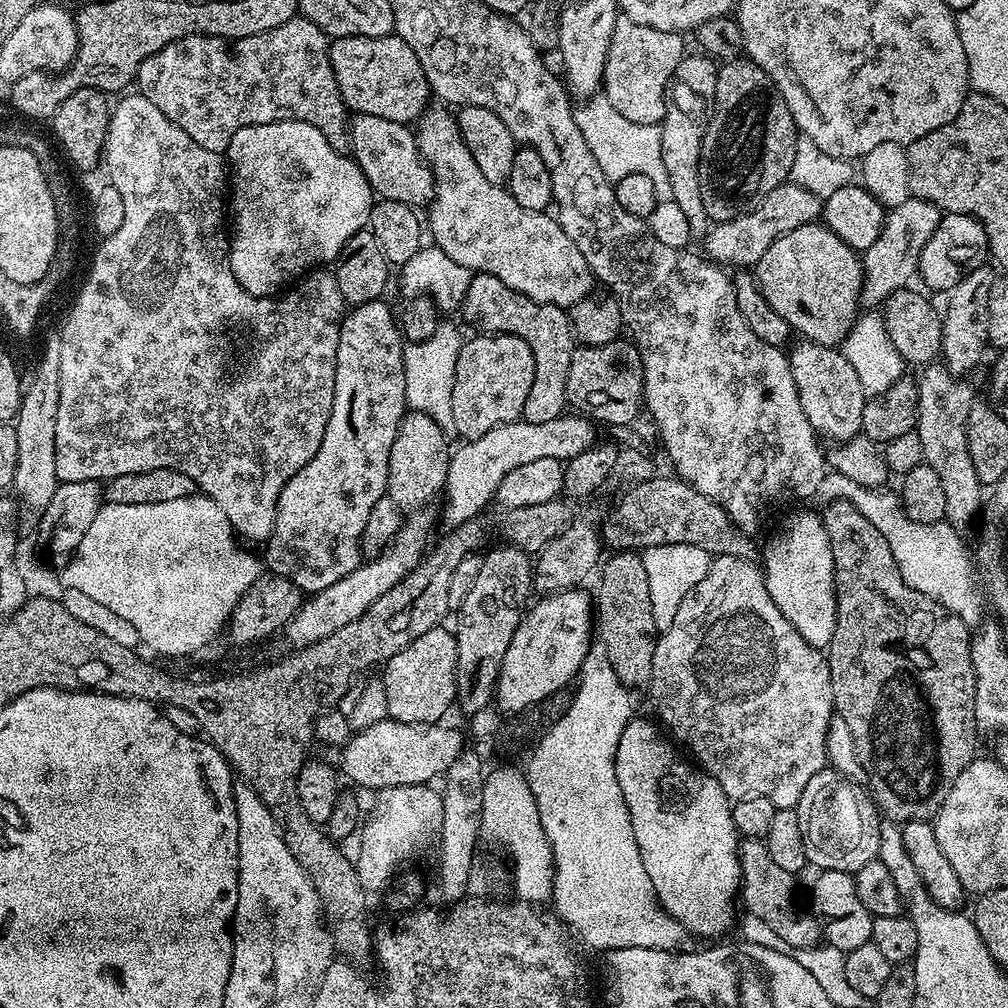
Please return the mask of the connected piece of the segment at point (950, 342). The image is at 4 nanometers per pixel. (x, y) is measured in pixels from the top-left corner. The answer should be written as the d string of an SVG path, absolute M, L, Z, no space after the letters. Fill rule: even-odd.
M988 266L975 268L966 274L947 293L948 305L943 305L944 337L942 338L942 362L953 374L961 378L967 377L980 364L984 351L989 351L988 331L990 330L990 306L986 301L990 298L990 286L994 286L997 273L991 272Z

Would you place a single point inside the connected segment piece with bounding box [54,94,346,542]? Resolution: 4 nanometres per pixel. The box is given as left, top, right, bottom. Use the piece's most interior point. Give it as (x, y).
(165, 362)

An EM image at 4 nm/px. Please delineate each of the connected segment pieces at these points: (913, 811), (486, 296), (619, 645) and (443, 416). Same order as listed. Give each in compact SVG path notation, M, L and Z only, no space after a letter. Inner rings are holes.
M834 500L827 505L828 508L822 512L826 534L830 538L830 547L833 550L834 560L834 582L836 583L837 598L837 625L834 629L833 640L829 642L826 649L826 659L830 666L830 682L834 686L834 712L837 717L846 722L847 729L853 734L854 750L857 752L858 762L865 771L867 791L877 808L887 819L895 820L903 826L910 820L931 821L938 814L942 802L946 802L946 794L950 794L950 786L966 770L971 760L977 759L976 719L974 718L974 666L970 662L970 628L964 623L964 619L955 612L946 610L934 598L906 586L898 566L894 562L894 554L890 554L890 546L886 546L886 538L878 534L874 522L870 518L862 518L856 507L848 500Z
M485 272L473 275L470 290L462 305L462 313L470 323L484 334L509 332L511 336L522 338L534 354L536 377L530 394L526 394L526 406L523 419L530 422L554 422L554 418L565 415L568 399L566 398L566 378L570 374L570 358L574 358L578 347L572 334L565 309L553 304L539 304L518 290L510 290L506 282L498 282Z
M620 550L612 557L605 559L603 563L599 565L598 577L600 581L596 584L596 592L594 591L594 624L598 629L599 643L603 644L604 648L608 652L610 658L610 666L614 666L614 672L618 674L618 678L628 687L629 690L637 690L636 688L647 689L652 682L652 667L654 666L654 650L656 649L656 642L658 639L658 633L654 626L654 606L650 602L650 577L646 574L646 562L643 555L636 550Z
M441 322L437 324L434 334L430 334L430 338L409 343L404 350L406 405L413 412L421 412L430 418L434 418L434 422L438 422L438 426L446 434L452 434L456 431L454 414L452 413L452 399L454 398L454 366L458 366L461 343L462 335L460 336L459 330L452 324Z

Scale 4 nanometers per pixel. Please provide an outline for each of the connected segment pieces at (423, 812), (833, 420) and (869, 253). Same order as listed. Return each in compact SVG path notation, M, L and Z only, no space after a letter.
M431 783L418 785L400 785L384 788L375 793L376 805L372 808L372 817L365 819L359 833L360 849L354 852L354 863L358 878L365 892L375 894L388 884L392 871L403 860L411 858L419 850L424 840L424 832L435 833L442 822L442 796Z
M805 339L799 343L791 345L792 352L790 348L787 353L788 365L790 374L794 374L794 386L798 386L798 402L802 402L802 410L806 410L806 418L810 418L810 426L816 431L817 437L825 441L828 439L828 442L839 442L861 435L866 397L857 371L839 347L815 344Z
M915 198L902 202L902 206L885 215L884 229L878 234L878 240L862 253L864 285L860 291L860 303L865 309L879 309L890 294L913 283L912 276L914 280L920 266L922 246L930 242L930 234L934 234L941 215L938 206Z

